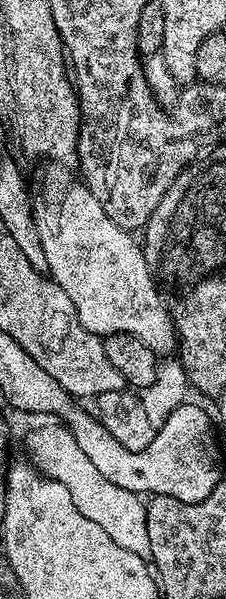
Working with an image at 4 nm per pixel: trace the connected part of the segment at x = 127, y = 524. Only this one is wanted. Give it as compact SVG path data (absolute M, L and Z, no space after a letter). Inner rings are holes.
M47 421L44 427L35 427L27 435L26 458L42 475L53 481L61 481L65 489L69 489L69 497L73 497L73 505L89 521L95 521L109 533L109 537L121 545L121 549L129 549L129 553L137 553L137 557L150 560L149 527L147 525L147 509L144 500L129 489L121 489L121 485L113 485L113 481L105 481L93 461L77 449L77 441L73 441L73 433L58 421Z

